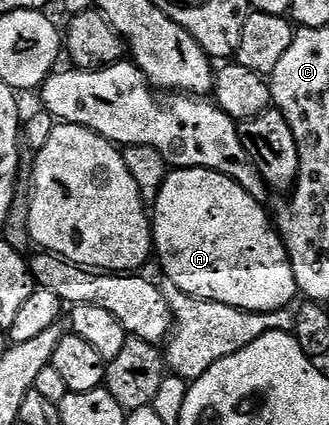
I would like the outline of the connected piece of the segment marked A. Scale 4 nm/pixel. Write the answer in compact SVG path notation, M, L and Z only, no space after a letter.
M214 169L169 171L157 193L157 202L151 205L153 248L156 260L161 260L162 274L188 296L223 303L245 312L269 313L292 306L298 292L289 253L261 204L258 198L239 187L239 183Z

